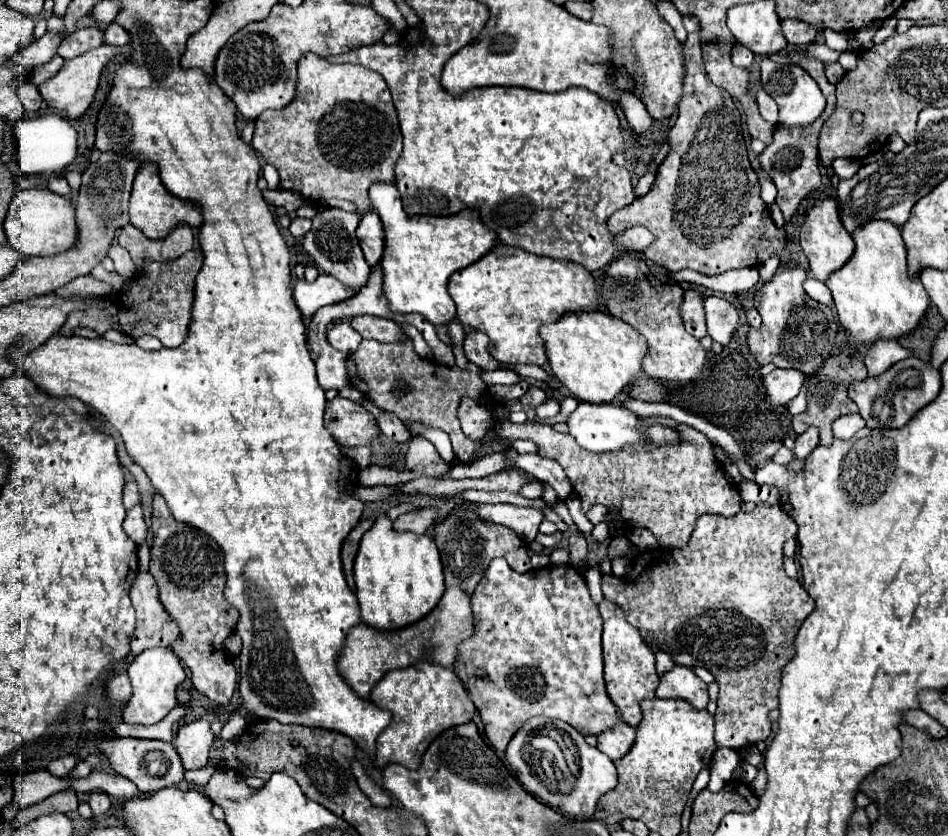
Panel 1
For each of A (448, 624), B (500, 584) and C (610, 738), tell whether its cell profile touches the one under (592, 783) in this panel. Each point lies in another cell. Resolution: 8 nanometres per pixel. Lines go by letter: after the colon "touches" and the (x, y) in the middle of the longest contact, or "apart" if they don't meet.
A: apart
B: touches (550, 718)
C: touches (604, 753)

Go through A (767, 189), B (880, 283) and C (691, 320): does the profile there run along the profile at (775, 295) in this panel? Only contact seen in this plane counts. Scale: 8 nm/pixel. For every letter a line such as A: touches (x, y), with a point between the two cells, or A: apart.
A: apart
B: touches (837, 318)
C: apart

